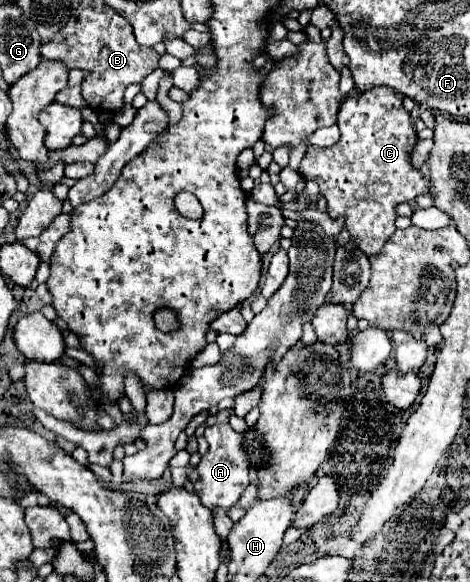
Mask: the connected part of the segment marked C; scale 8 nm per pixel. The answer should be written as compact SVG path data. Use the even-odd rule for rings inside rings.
M372 88L364 94L350 94L342 104L338 112L338 126L342 132L342 138L338 144L330 148L320 146L308 146L306 156L300 162L300 174L304 180L316 180L322 196L326 198L328 214L332 218L344 216L344 228L350 232L350 236L356 240L358 248L362 252L368 252L368 256L374 256L382 250L384 242L392 236L396 230L396 206L402 202L412 202L420 194L430 192L430 180L422 176L418 168L410 164L412 148L418 142L416 128L412 124L410 114L402 106L402 100L396 96L392 88Z

